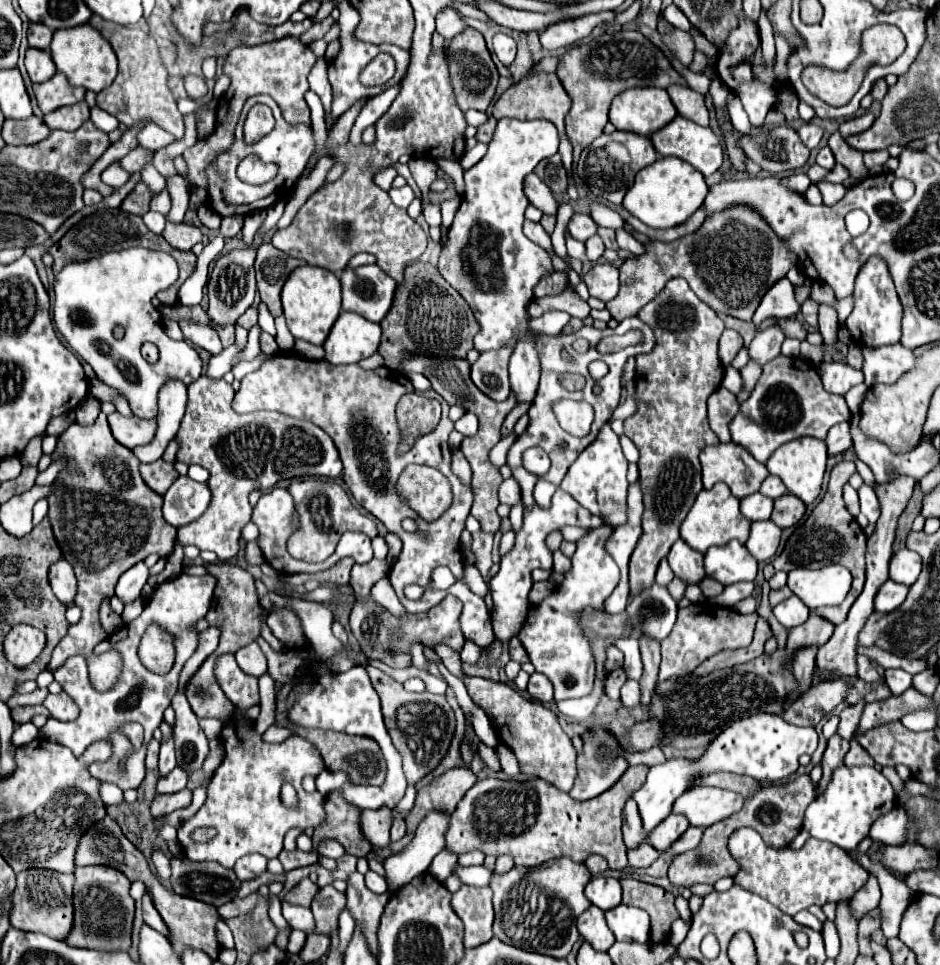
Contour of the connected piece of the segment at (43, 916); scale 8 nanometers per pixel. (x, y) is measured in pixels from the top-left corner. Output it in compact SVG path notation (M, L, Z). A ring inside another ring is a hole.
M30 869L16 875L18 885L12 895L12 911L10 911L10 925L22 931L38 931L52 939L64 939L70 933L70 923L74 915L72 907L72 873L58 873L50 869Z

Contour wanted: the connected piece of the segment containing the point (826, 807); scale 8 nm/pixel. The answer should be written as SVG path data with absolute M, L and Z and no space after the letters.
M840 767L834 771L828 789L806 809L804 829L816 839L830 841L840 849L850 851L866 837L874 819L890 811L894 805L894 789L876 767Z

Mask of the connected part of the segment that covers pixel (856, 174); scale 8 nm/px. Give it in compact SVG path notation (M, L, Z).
M838 131L830 137L830 149L832 149L834 157L836 157L836 163L844 165L856 181L868 177L868 169L866 169L866 165L864 165L864 161L862 161L862 153L856 151L856 149L852 149L852 147L842 139L842 135L840 135Z

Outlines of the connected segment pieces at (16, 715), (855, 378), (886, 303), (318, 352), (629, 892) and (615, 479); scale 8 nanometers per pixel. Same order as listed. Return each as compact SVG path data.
M36 705L36 707L16 707L16 709L12 709L10 713L12 713L12 719L14 719L16 725L28 723L28 721L32 721L34 715L42 713L42 705Z
M820 363L818 369L824 389L834 395L846 395L854 385L864 383L862 371L846 367L846 363Z
M870 259L870 263L862 267L855 280L853 296L854 308L848 315L845 325L850 329L854 343L860 347L882 347L882 345L900 343L904 307L900 303L900 297L894 289L894 283L882 259Z
M296 339L294 353L309 360L320 360L325 356L325 351L322 346L308 343L308 341L300 341L300 339Z
M620 879L624 889L622 903L636 905L644 911L648 911L652 919L652 937L654 943L666 943L670 935L670 923L678 917L678 911L674 907L674 895L670 891L664 891L662 887L648 885L636 879Z
M606 425L600 431L598 439L590 447L586 447L578 455L578 459L570 465L570 469L562 481L562 489L566 493L570 493L590 513L598 515L608 527L616 529L628 521L628 515L626 515L628 513L626 469L628 469L628 461L622 455L618 435L610 429L610 425Z

